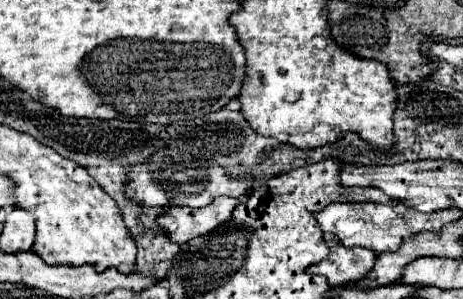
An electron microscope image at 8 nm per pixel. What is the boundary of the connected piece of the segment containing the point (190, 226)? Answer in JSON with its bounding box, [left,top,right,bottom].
[157,198,239,244]

